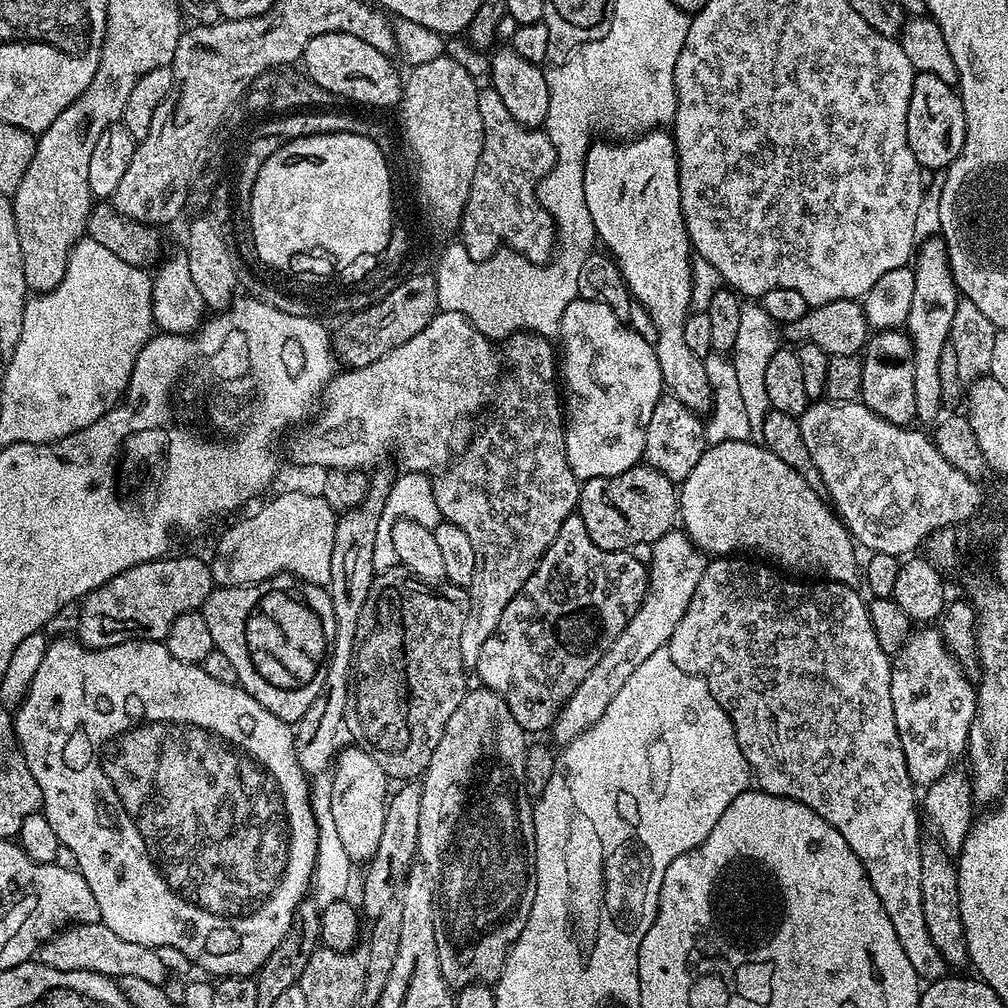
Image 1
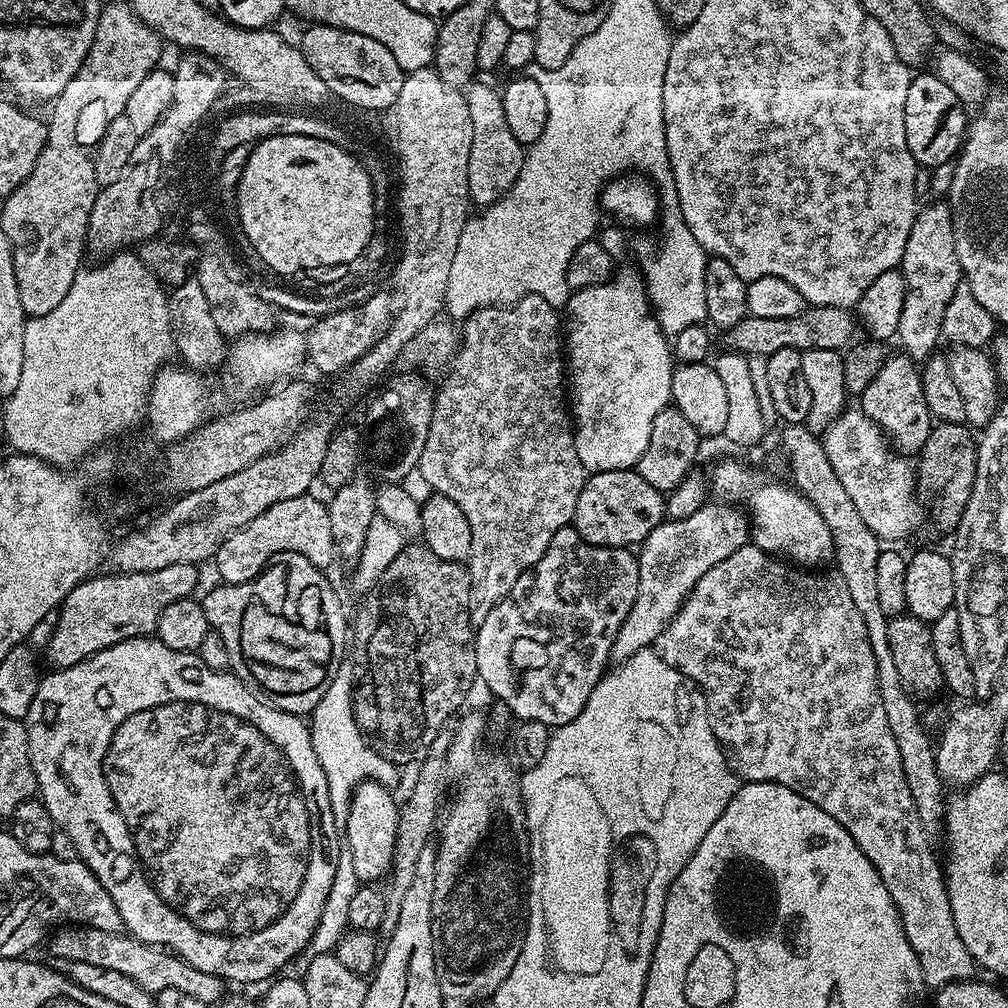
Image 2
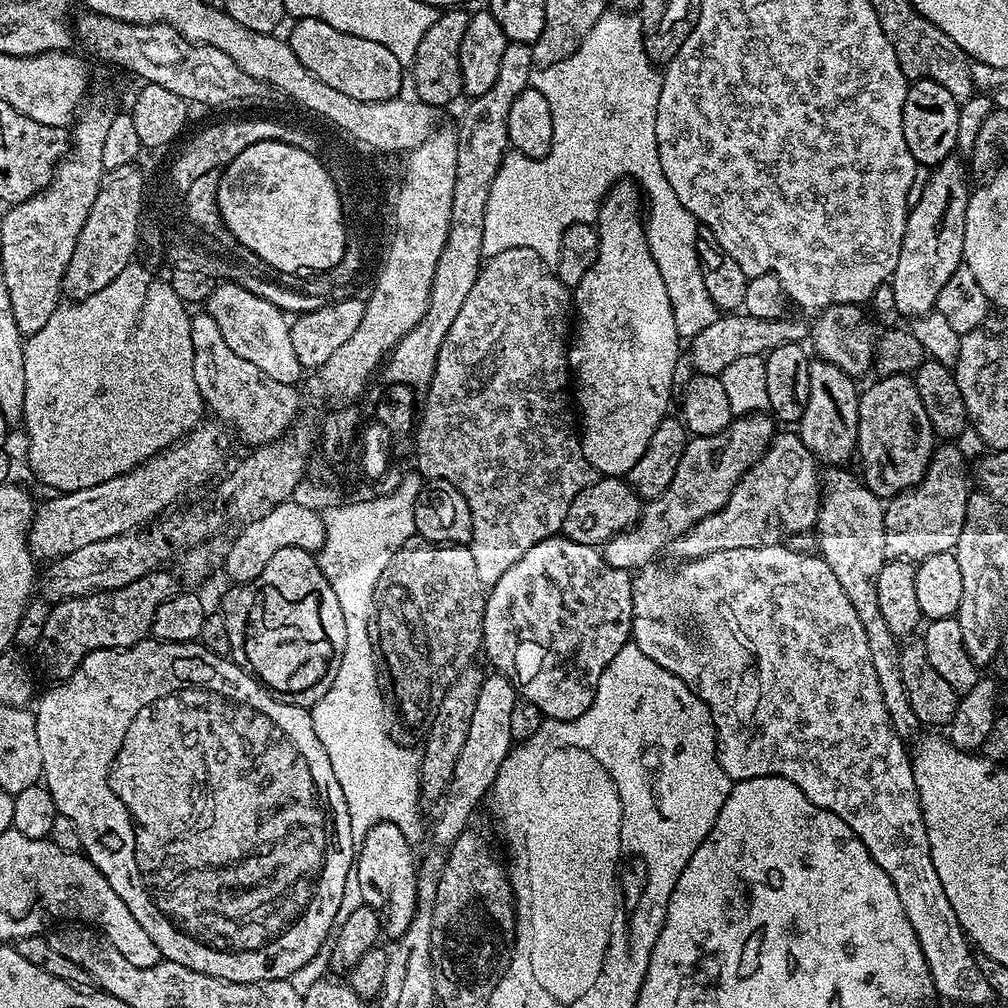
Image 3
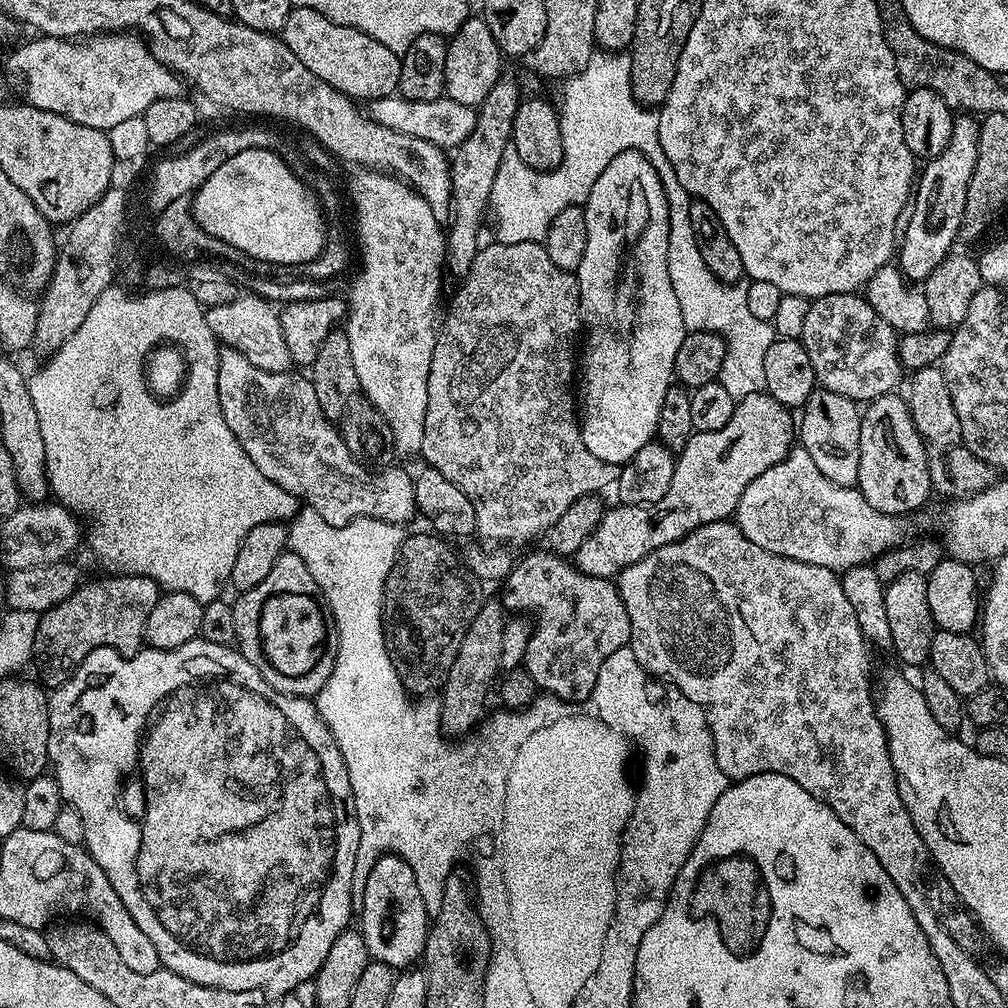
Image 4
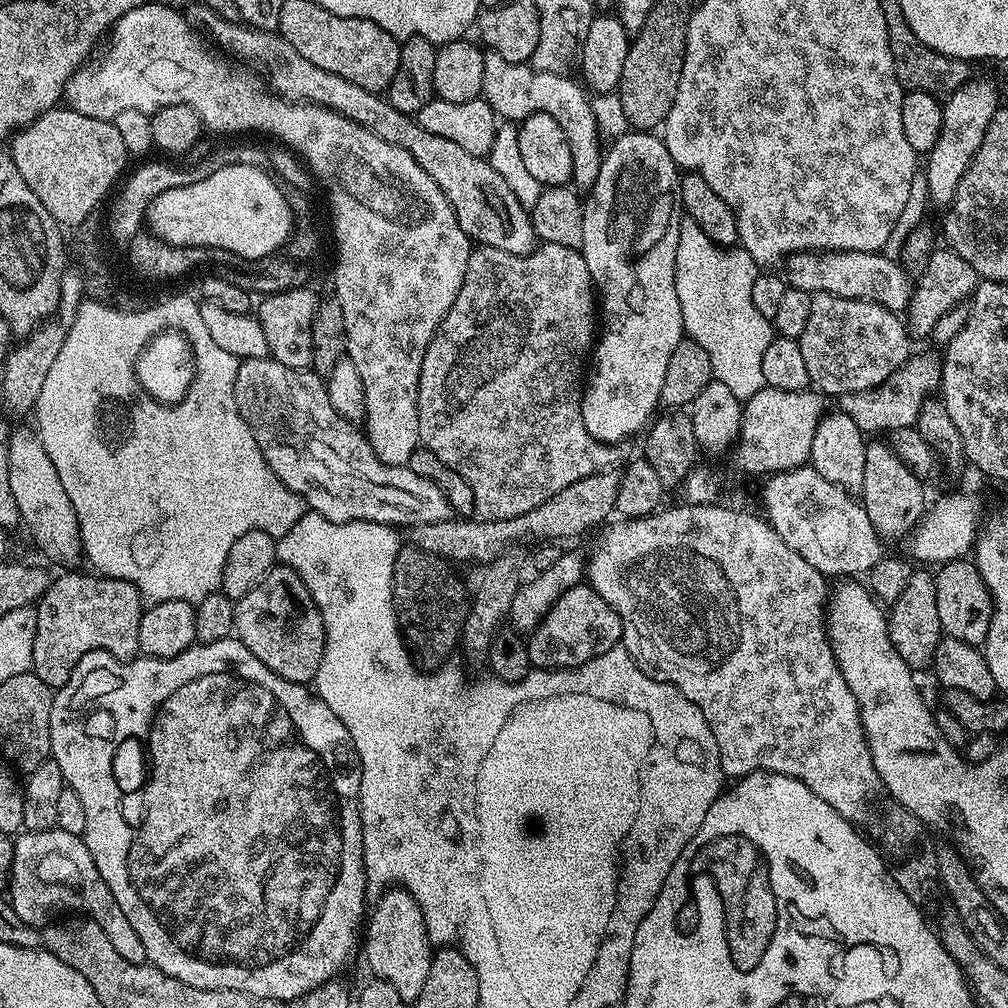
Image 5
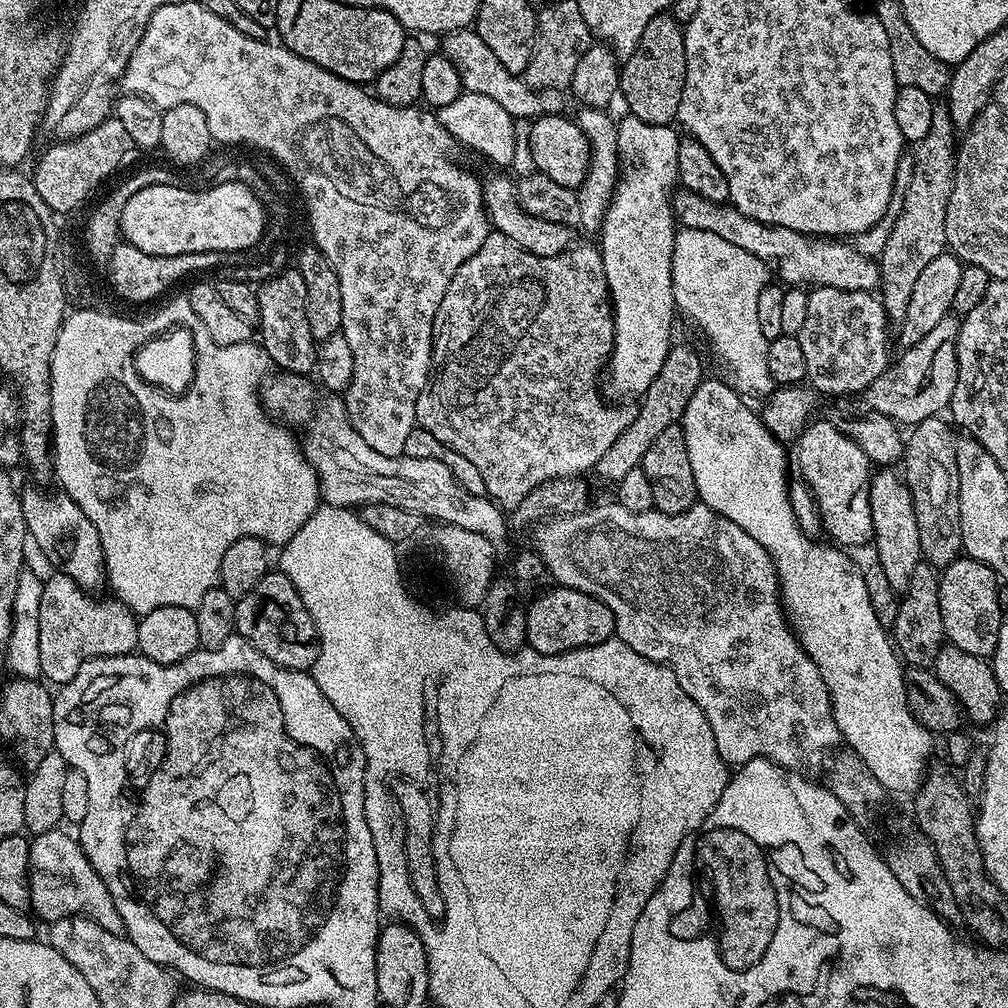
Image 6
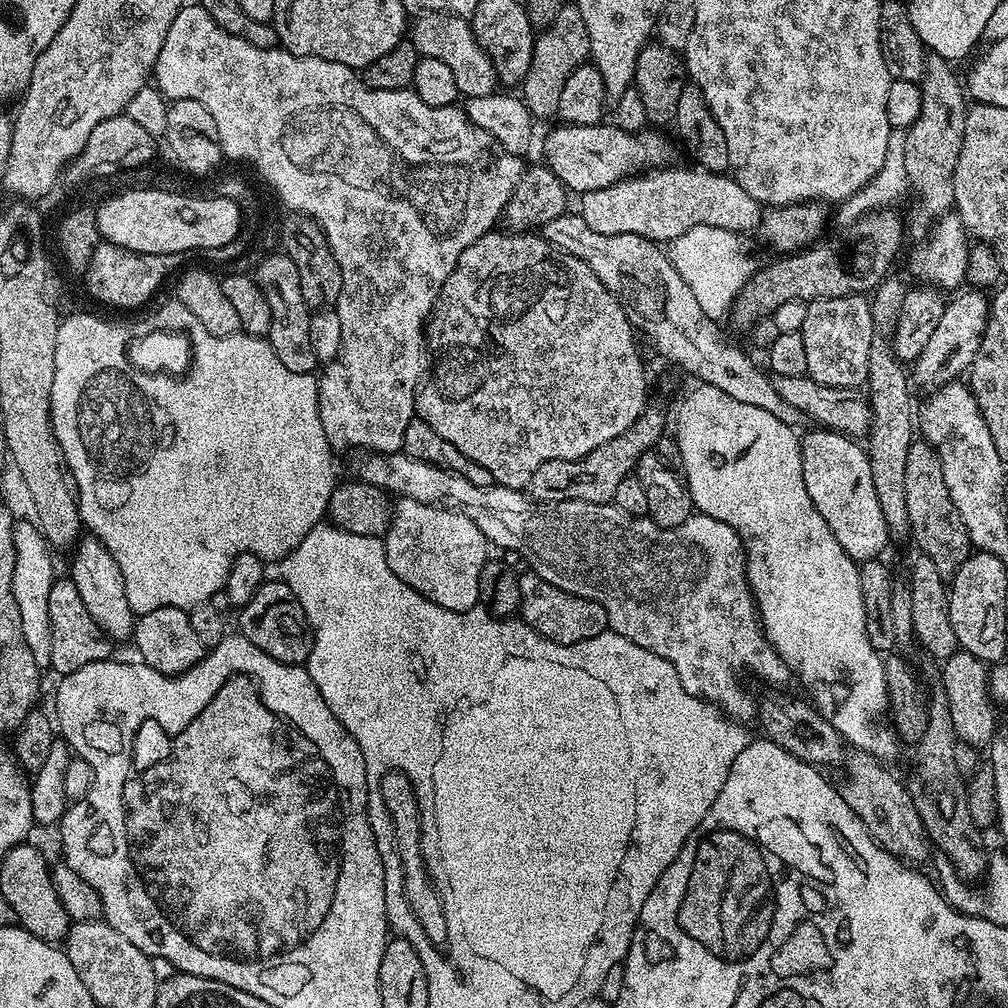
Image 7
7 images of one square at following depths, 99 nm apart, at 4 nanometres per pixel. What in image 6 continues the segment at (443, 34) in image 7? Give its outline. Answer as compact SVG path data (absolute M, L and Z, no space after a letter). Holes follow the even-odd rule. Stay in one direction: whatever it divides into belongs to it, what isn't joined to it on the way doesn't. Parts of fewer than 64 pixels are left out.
M471 27L459 28L447 33L443 40L442 55L450 58L450 62L454 62L454 66L462 78L465 92L482 94L493 102L498 102L498 106L502 106L502 110L506 110L506 114L510 114L520 122L523 120L528 122L538 116L550 116L565 111L565 93L563 91L554 88L545 92L533 90L525 82L523 76L510 74L510 70L506 70L506 66L502 66L502 62L498 62L497 56L490 50L490 46L486 46L486 42L482 42L480 35Z

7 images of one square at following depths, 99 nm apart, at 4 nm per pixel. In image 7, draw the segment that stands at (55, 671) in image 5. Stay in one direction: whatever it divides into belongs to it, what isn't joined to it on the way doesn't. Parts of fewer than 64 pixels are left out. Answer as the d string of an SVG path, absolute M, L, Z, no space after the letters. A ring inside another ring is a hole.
M70 578L53 579L50 586L50 654L47 663L63 678L74 674L74 670L82 670L82 666L90 666L94 662L102 662L113 655L113 641L105 636L104 631L90 618L86 606L82 606L82 598L78 598L78 590Z

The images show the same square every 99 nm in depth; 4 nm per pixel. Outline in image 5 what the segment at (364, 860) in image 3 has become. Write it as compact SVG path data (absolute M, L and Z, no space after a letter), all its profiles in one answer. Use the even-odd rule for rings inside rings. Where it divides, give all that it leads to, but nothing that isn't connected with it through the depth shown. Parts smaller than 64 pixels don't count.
M399 886L389 887L375 901L376 909L371 909L362 932L362 952L368 959L371 975L385 980L398 990L398 998L406 1002L415 1002L422 994L422 985L426 983L426 974L430 974L430 962L434 945L428 939L426 922L418 902Z

